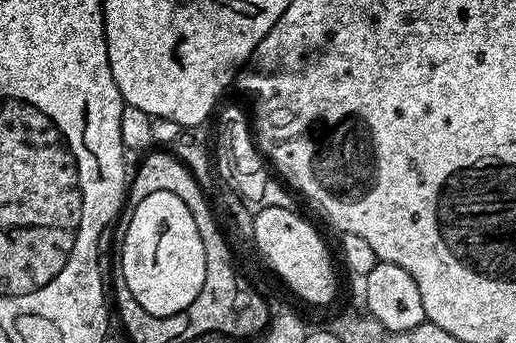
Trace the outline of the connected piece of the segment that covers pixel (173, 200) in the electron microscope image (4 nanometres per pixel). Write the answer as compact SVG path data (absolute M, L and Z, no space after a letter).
M155 191L139 204L132 206L129 226L125 229L125 242L121 245L121 269L119 275L127 279L135 303L152 313L174 313L187 307L199 295L203 287L205 264L203 263L203 239L199 239L199 227L187 211L187 203L171 191Z

